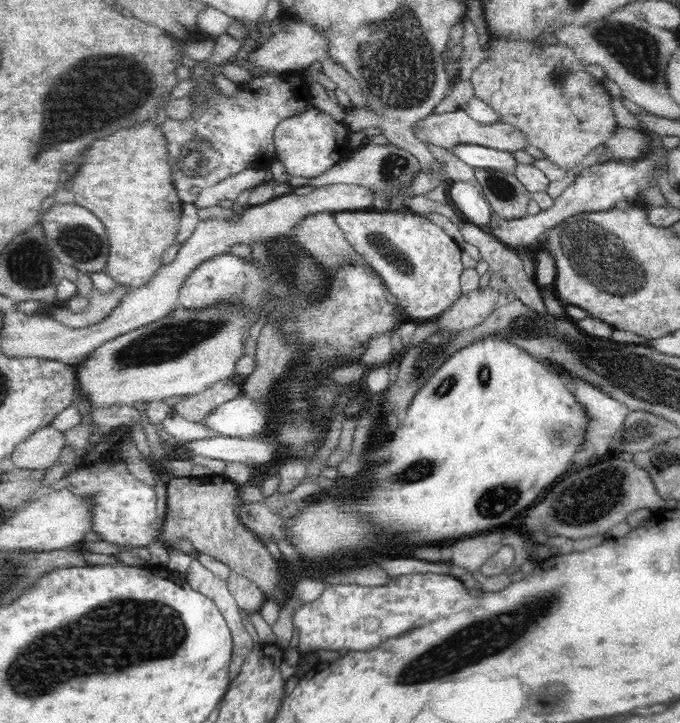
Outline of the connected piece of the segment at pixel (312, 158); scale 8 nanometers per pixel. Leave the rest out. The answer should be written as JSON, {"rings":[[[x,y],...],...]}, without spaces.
{"rings":[[[317,108],[308,109],[302,114],[284,119],[276,127],[274,140],[276,158],[281,159],[287,168],[287,173],[294,176],[311,178],[324,174],[337,162],[342,160],[342,154],[347,148],[345,135],[347,130],[342,123],[333,119]]]}

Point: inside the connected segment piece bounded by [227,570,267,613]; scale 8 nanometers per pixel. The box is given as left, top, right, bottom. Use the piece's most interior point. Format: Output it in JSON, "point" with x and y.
{"point":[249,596]}

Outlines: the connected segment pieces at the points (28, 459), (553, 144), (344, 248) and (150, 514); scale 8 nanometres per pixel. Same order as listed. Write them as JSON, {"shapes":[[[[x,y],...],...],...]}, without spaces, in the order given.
{"shapes":[[[[46,424],[17,444],[11,452],[12,464],[18,468],[46,470],[60,458],[66,446],[65,431]]],[[[491,40],[492,53],[471,74],[475,96],[489,102],[503,116],[504,123],[517,126],[525,132],[533,146],[545,151],[547,157],[561,168],[569,170],[591,150],[603,144],[617,128],[616,115],[602,80],[592,77],[585,70],[574,52],[566,45],[544,46],[542,43],[510,42]]],[[[321,212],[307,216],[300,224],[295,226],[294,233],[298,237],[300,243],[304,245],[304,249],[312,253],[312,256],[316,257],[316,261],[318,261],[322,267],[326,268],[326,271],[332,273],[334,277],[336,276],[336,272],[342,270],[342,267],[354,266],[354,264],[358,264],[370,270],[370,273],[380,280],[384,290],[384,297],[388,299],[390,304],[395,305],[396,297],[392,294],[392,291],[388,289],[388,285],[386,285],[386,281],[382,279],[382,275],[376,271],[376,268],[368,263],[368,259],[366,259],[364,255],[358,253],[358,250],[350,245],[343,230],[338,226],[333,213]]],[[[80,469],[79,473],[72,473],[69,482],[77,488],[77,492],[99,492],[95,506],[96,528],[94,531],[101,534],[103,539],[113,543],[145,546],[156,536],[162,526],[156,524],[156,490],[146,482],[142,482],[128,470],[98,472],[98,469]]]]}

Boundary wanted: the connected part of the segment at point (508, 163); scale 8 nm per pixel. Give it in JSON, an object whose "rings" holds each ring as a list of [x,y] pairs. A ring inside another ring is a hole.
{"rings":[[[479,144],[458,145],[455,154],[464,162],[471,164],[474,168],[494,169],[514,173],[517,169],[518,160],[510,151],[480,146]]]}

